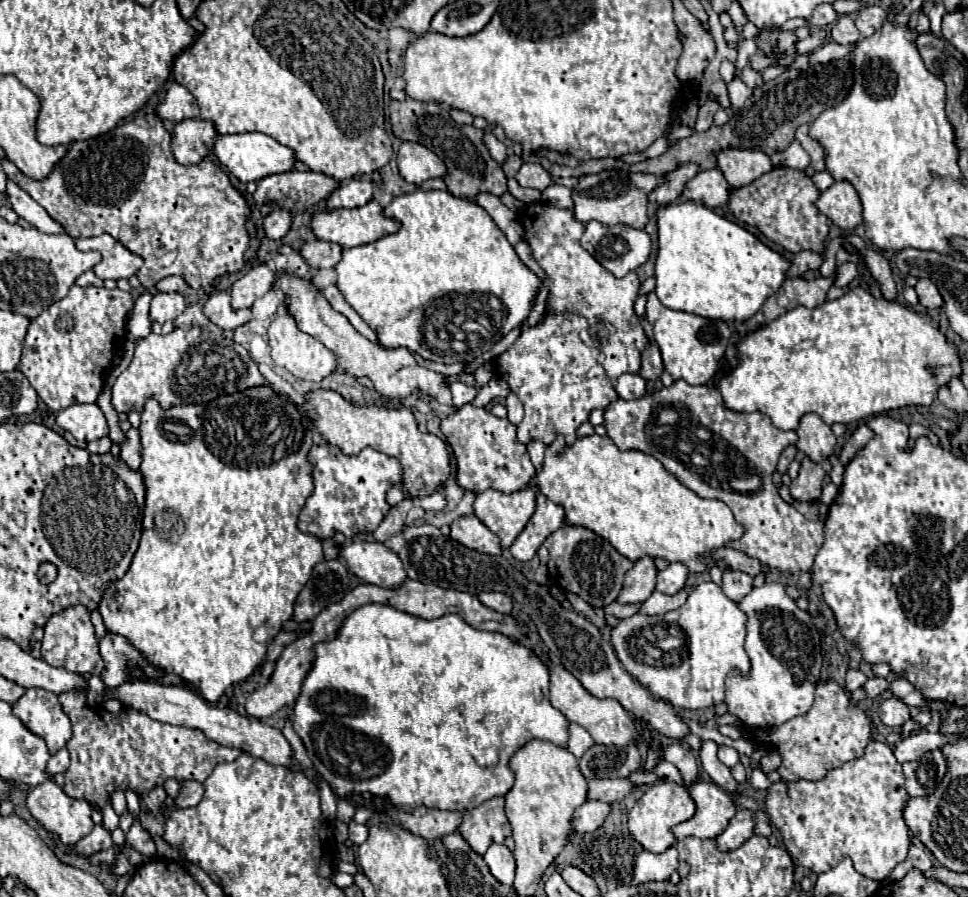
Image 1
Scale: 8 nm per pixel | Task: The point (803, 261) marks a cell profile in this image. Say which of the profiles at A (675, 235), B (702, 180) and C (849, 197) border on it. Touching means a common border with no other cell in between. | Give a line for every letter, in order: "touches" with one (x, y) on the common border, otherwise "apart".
A: touches (786, 269)
B: apart
C: apart

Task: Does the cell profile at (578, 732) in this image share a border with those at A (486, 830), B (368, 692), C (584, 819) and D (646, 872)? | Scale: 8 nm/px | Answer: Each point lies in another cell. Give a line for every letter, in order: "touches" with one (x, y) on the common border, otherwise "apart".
A: apart
B: touches (568, 735)
C: apart
D: apart

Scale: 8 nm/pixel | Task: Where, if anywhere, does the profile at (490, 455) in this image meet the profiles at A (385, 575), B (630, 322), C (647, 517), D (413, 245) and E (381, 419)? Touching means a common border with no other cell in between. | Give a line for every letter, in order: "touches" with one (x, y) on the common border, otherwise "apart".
A: apart
B: touches (517, 438)
C: touches (531, 478)
D: apart
E: touches (448, 446)

